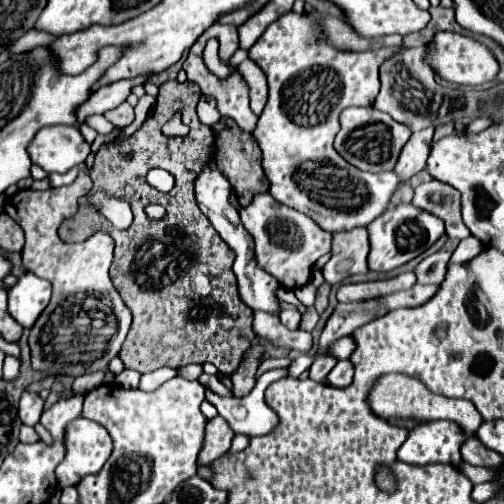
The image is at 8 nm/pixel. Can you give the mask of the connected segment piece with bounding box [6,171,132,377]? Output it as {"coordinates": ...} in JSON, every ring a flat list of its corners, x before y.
{"coordinates":[[80,171,72,185,58,187,58,189,46,189,46,191,30,191,30,189,18,191,18,195,14,195,6,205,6,211,16,209,14,221,24,229,24,235,26,235,26,245,22,249,24,267,28,271,34,271,36,277,48,279,54,287,52,301,44,309,44,313,40,315,36,325,30,329,30,339,28,339,30,349,32,349,32,367,38,371,44,371,48,375,78,377,78,375,84,375,90,371,106,369,108,361,118,355,118,351,126,339,126,333,130,329,130,323,132,323,132,313,126,307,126,303,122,301,122,297,118,295,118,291,114,291,114,285,108,275,108,269,114,258,112,237,106,233,94,233,92,237,88,237,82,243,64,243,58,237,60,223,78,211,80,197,88,195,90,189,92,189,92,181,90,181,88,171]]}

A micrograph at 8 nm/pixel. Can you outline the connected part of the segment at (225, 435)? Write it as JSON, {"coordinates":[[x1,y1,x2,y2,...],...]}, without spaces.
{"coordinates":[[210,419,206,423,206,437,202,443,202,453,198,453,198,467,210,465,214,459,224,455,230,449,234,431,230,425,220,423,220,419]]}

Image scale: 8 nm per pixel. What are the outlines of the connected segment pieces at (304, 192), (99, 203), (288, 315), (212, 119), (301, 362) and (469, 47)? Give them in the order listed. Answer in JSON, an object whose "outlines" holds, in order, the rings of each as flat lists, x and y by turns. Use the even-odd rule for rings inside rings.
{"outlines":[[[286,13,262,33,260,41,248,51,248,57,264,71,268,79,268,103,258,119,254,137,262,149,262,169,270,181,268,193,282,205,298,209,312,217,324,231,338,233,354,227,368,227,382,215,392,195,404,185,394,173,366,173,348,165,332,147,340,129,338,115,346,107,370,107,380,93,378,71,384,61,394,57,398,47,378,47,376,51,344,51,326,41,322,25,308,13]],[[96,191,88,195,86,203,98,209,98,213,106,217,117,228,125,230,132,224,132,209,124,197,112,197,112,195,106,195,106,191]],[[286,309,286,311,280,313,280,319,282,319,282,323,284,323,288,329,298,329,300,317,302,317,302,315,300,315,298,309]],[[202,95,196,111,198,111,198,119,200,119,204,125,208,125,208,127,212,127,214,123,218,123,218,121,222,119,222,115,218,113,218,109,216,109,216,105,214,105,214,97]],[[308,353,300,355,300,357,294,359,292,365,290,365,290,377,300,377,304,371,310,369,312,363,314,363,314,355,308,355]],[[438,31,434,35,434,41,430,45,428,61,432,69,444,79,452,83,462,83,462,85,480,85,486,81,492,81,498,73,498,61,492,55,492,51,482,45,480,41,460,35,460,33,450,33,450,31]]]}

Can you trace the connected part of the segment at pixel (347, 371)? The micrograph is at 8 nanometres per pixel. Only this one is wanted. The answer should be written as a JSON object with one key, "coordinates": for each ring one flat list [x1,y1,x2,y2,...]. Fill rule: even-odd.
{"coordinates":[[346,359,346,361,338,361,336,367,332,369,332,373,328,373,328,383,332,387,348,387,354,379,354,365]]}

